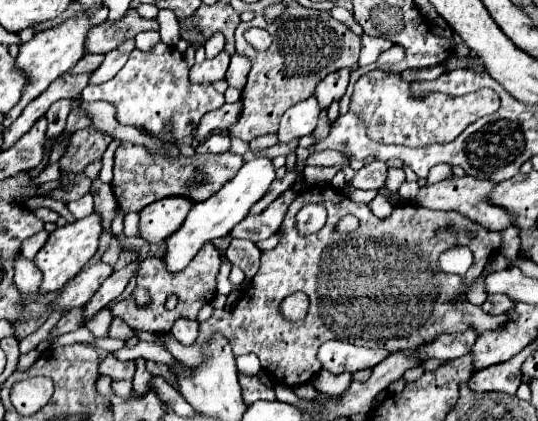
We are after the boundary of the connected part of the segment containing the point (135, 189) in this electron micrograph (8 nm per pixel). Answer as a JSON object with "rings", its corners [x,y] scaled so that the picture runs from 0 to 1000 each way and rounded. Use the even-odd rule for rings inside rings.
{"rings":[[[225,335],[214,359],[214,401],[210,401],[210,458],[217,487],[229,506],[262,501],[284,477],[307,468],[348,468],[359,482],[381,477],[400,463],[433,416],[452,397],[452,373],[422,359],[407,368],[359,368],[359,373],[314,373],[299,363],[281,363],[270,344],[243,335]]]}

